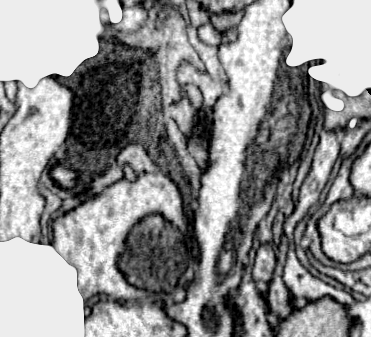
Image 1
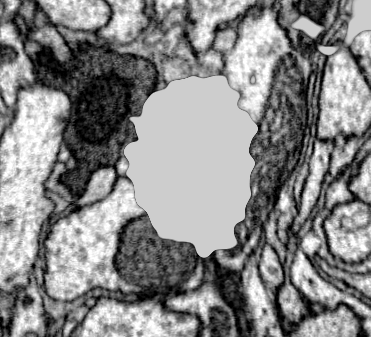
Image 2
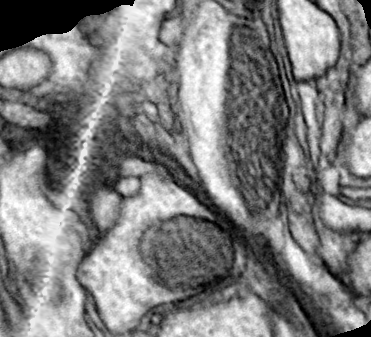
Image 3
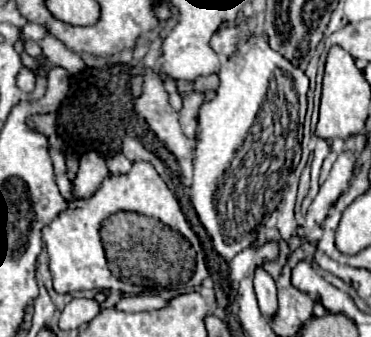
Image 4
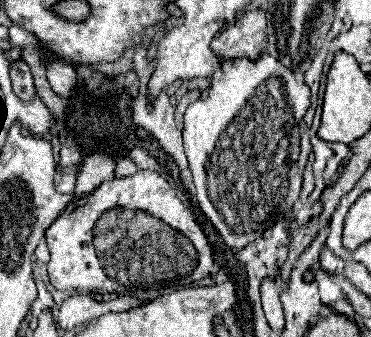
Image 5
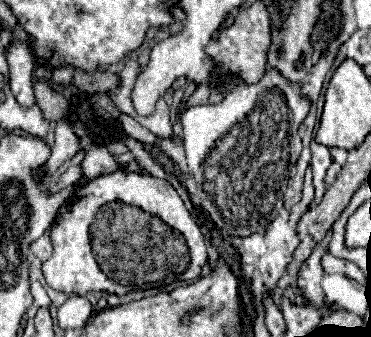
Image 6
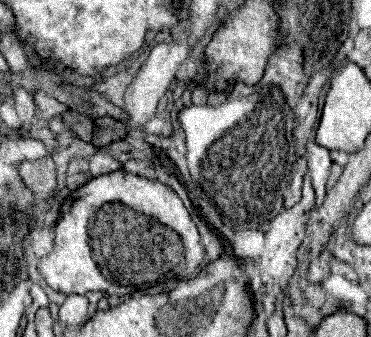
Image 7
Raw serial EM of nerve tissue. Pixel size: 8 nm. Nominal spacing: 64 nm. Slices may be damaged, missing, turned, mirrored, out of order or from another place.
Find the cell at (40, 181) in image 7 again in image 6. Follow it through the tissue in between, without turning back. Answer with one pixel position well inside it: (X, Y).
(67, 144)

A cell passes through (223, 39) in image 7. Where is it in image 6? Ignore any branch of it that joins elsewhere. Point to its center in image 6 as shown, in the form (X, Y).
(242, 49)

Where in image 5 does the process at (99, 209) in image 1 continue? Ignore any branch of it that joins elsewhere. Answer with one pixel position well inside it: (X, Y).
(74, 266)

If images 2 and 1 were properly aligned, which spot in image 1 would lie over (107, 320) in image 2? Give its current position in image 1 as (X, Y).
(104, 325)

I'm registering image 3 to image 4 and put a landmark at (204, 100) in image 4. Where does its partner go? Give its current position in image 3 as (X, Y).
(171, 94)

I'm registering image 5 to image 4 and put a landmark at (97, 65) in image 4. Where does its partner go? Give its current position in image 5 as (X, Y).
(100, 66)

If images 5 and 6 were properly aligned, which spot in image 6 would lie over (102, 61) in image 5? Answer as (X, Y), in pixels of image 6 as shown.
(101, 60)

